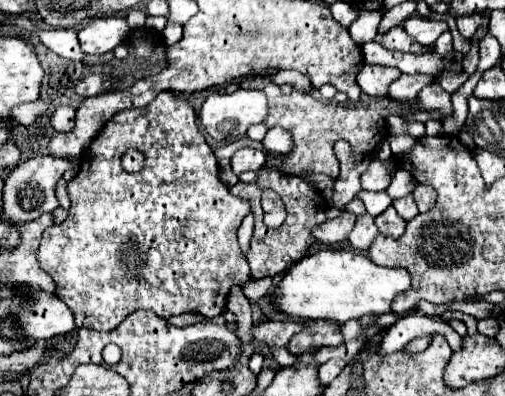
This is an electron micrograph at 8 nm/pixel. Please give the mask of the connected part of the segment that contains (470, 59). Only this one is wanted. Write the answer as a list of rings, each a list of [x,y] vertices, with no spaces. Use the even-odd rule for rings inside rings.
[[[479,28],[471,39],[471,50],[464,57],[462,62],[463,71],[469,75],[471,75],[476,71],[478,61],[479,61],[478,40],[480,40],[480,38],[482,38],[482,36],[484,36],[484,34],[486,34],[487,31],[488,31],[487,28]]]

